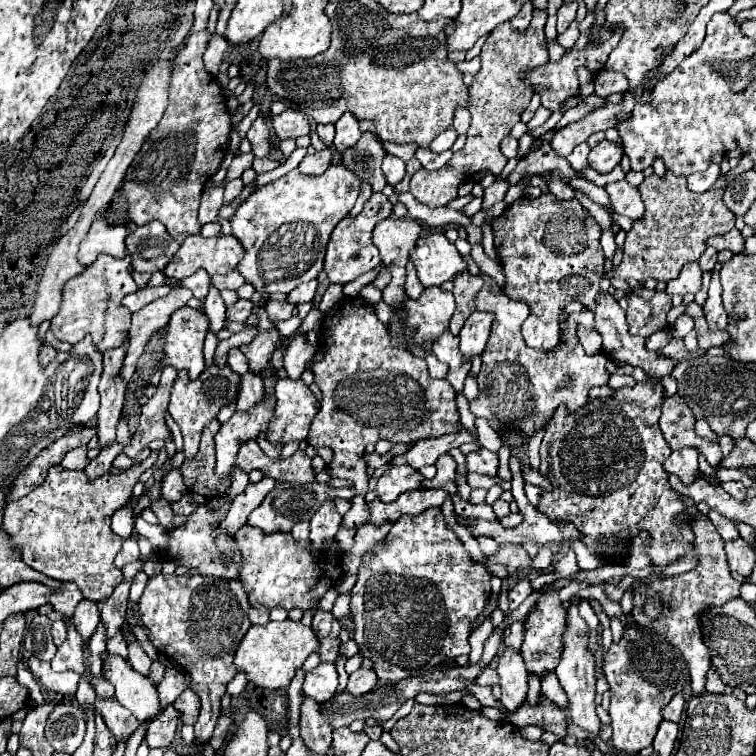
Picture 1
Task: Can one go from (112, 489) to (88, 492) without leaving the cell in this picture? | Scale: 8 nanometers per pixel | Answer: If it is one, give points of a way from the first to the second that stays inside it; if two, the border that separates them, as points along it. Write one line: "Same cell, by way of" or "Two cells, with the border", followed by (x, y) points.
Same cell, by way of (100, 493)

